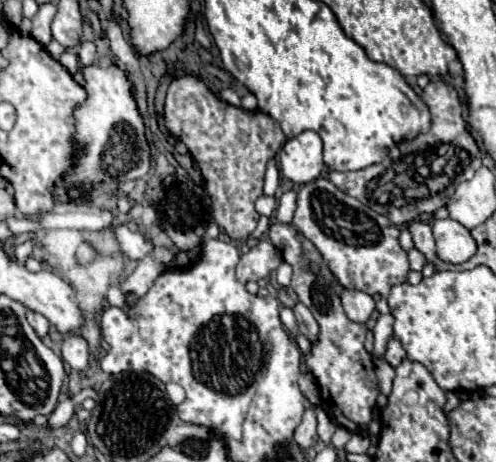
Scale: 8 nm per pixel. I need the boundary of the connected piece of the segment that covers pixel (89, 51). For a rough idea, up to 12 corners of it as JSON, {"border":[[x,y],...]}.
{"border":[[89,41],[79,47],[79,61],[87,65],[97,55],[97,47]]}

